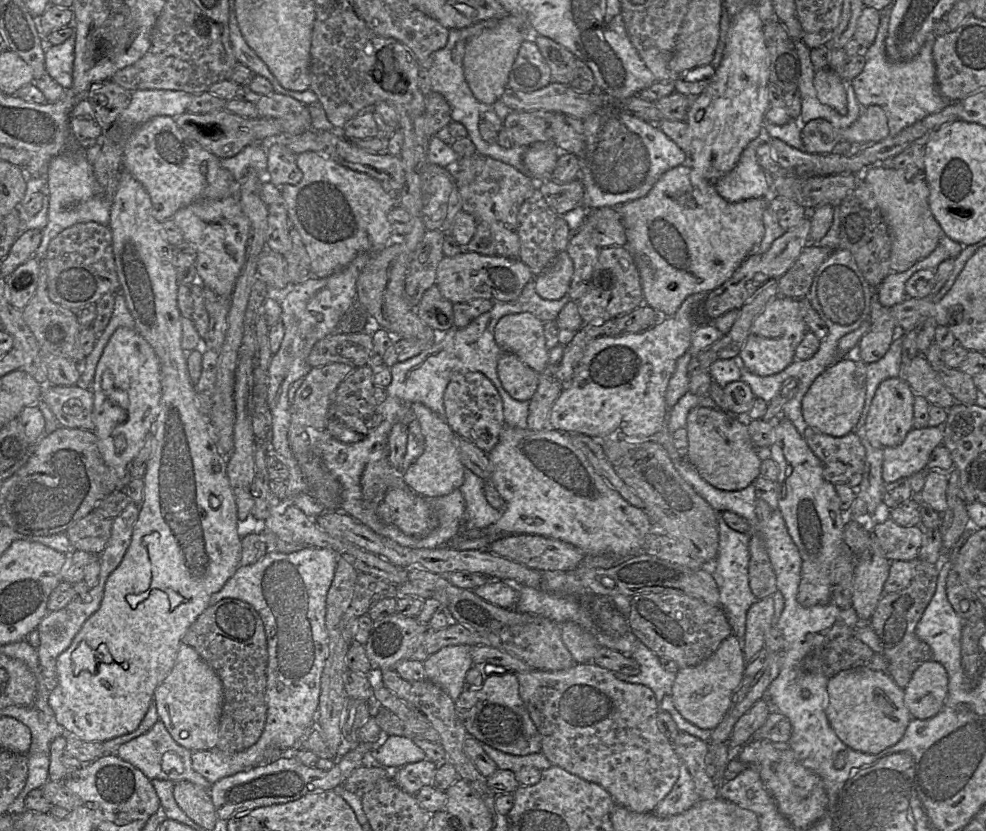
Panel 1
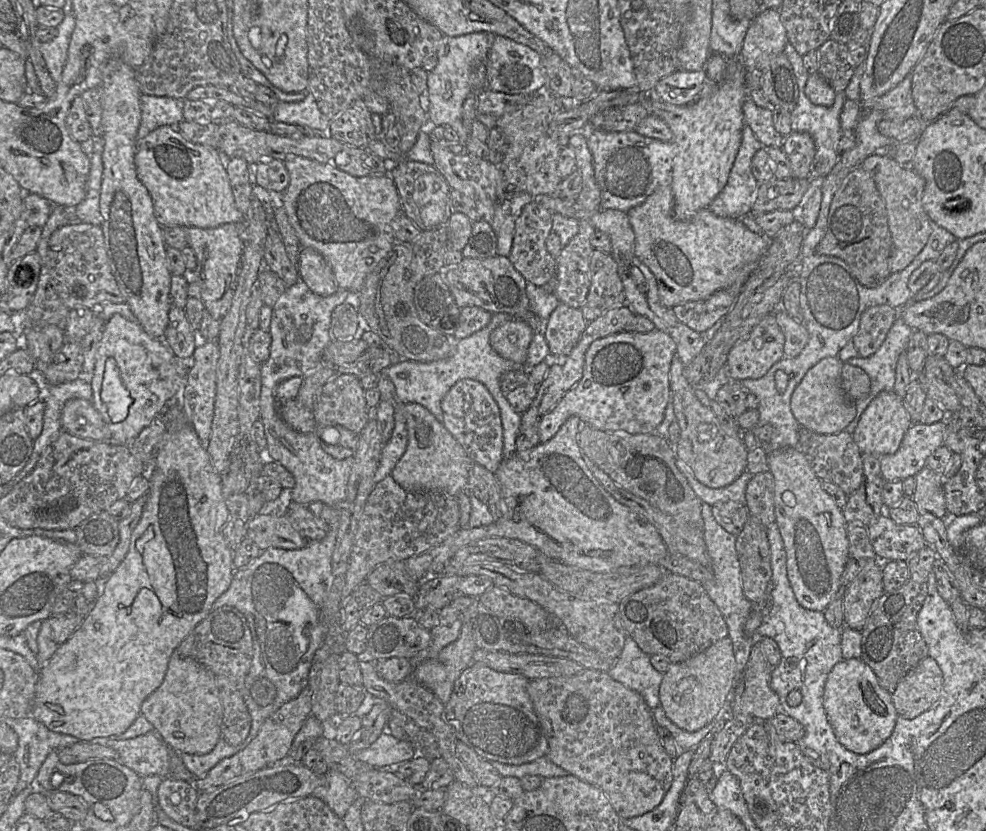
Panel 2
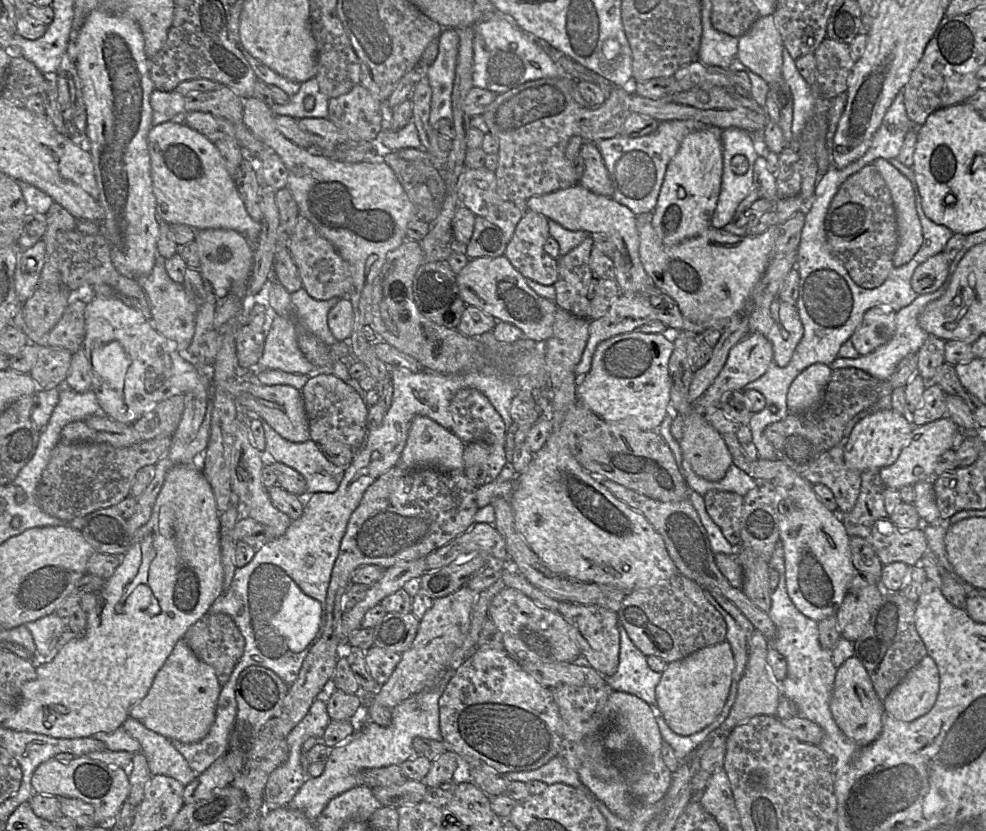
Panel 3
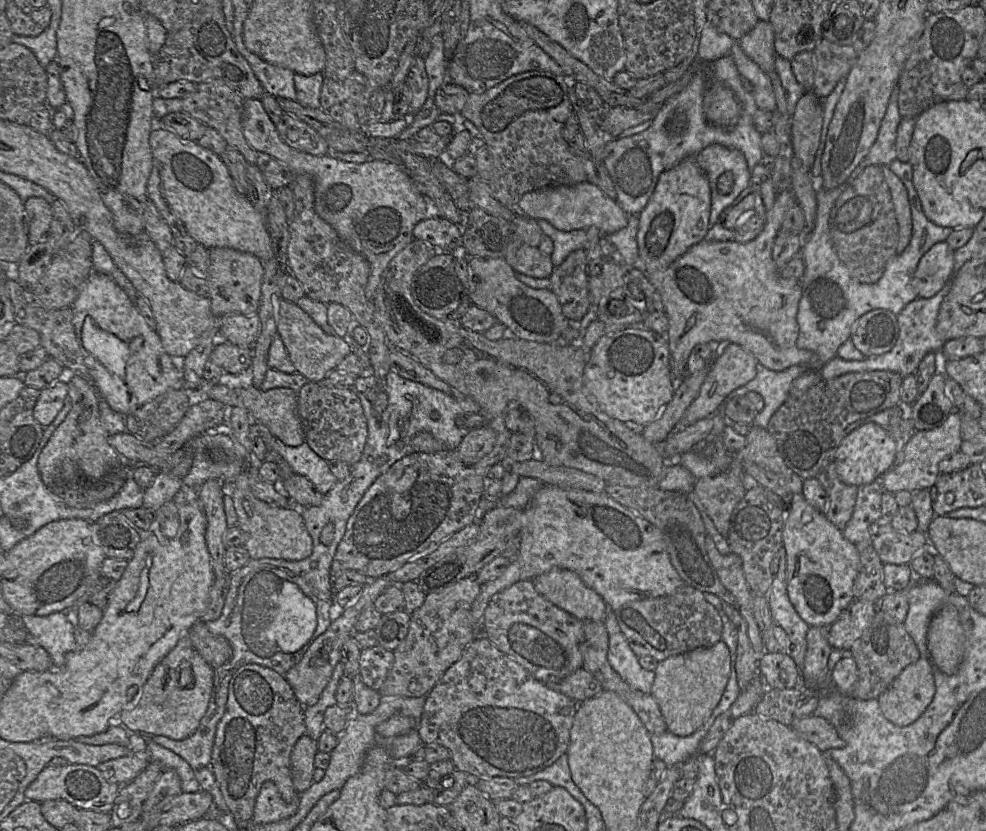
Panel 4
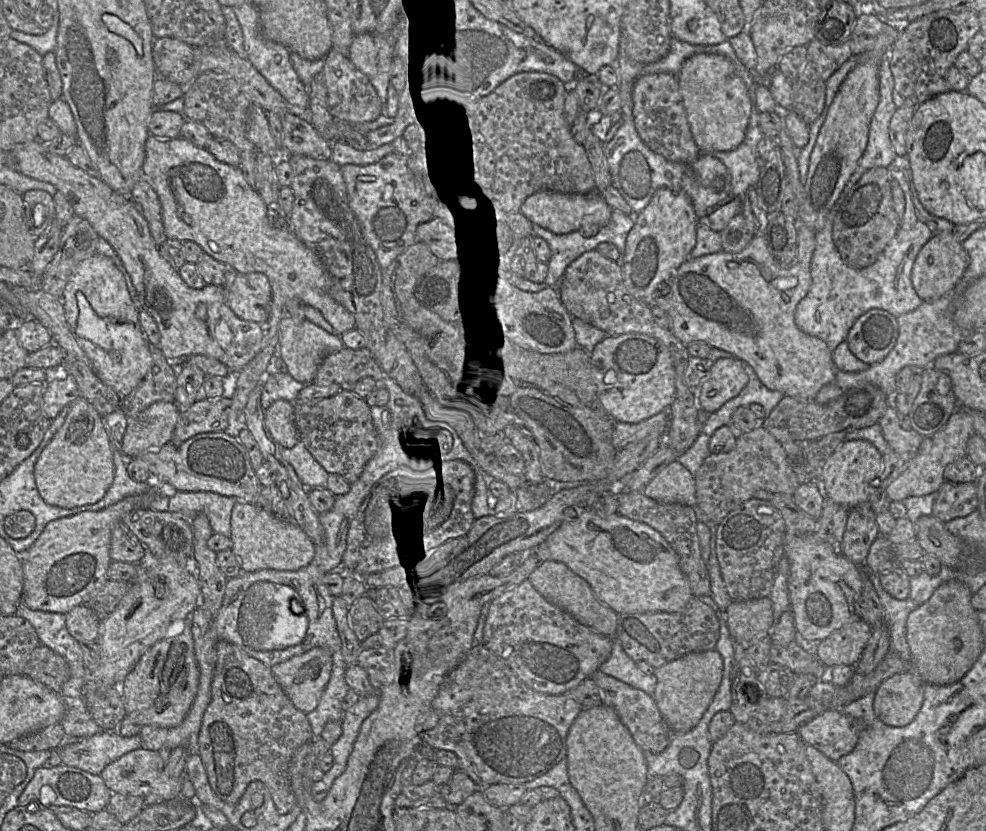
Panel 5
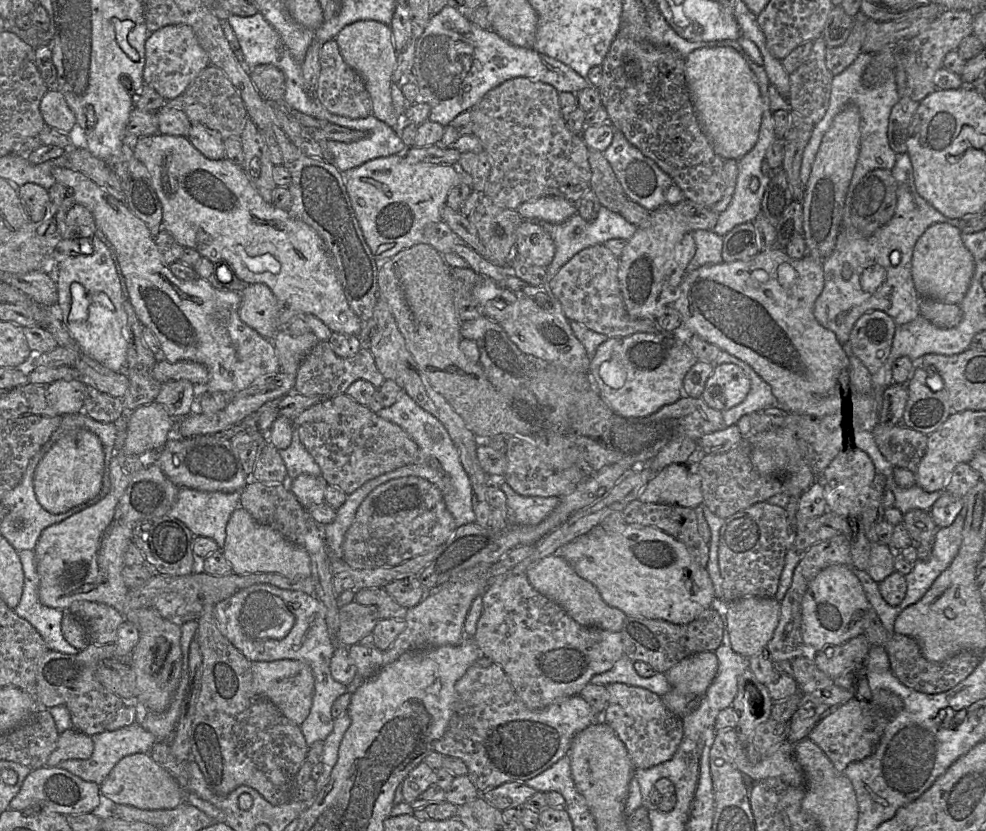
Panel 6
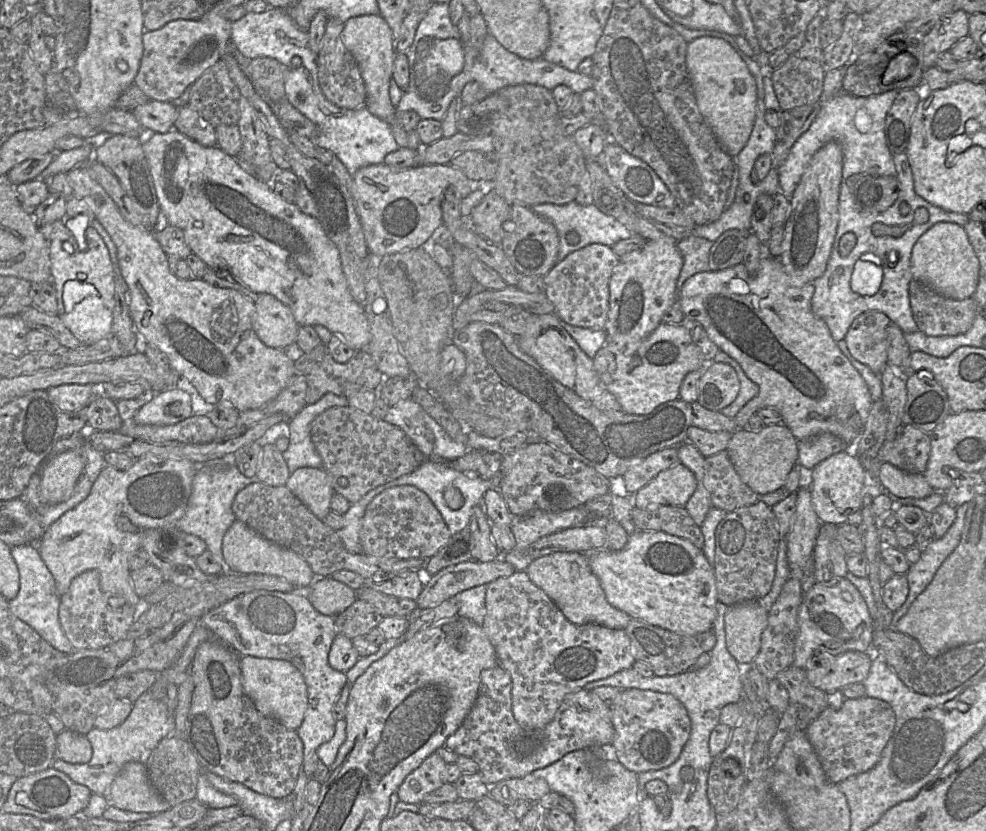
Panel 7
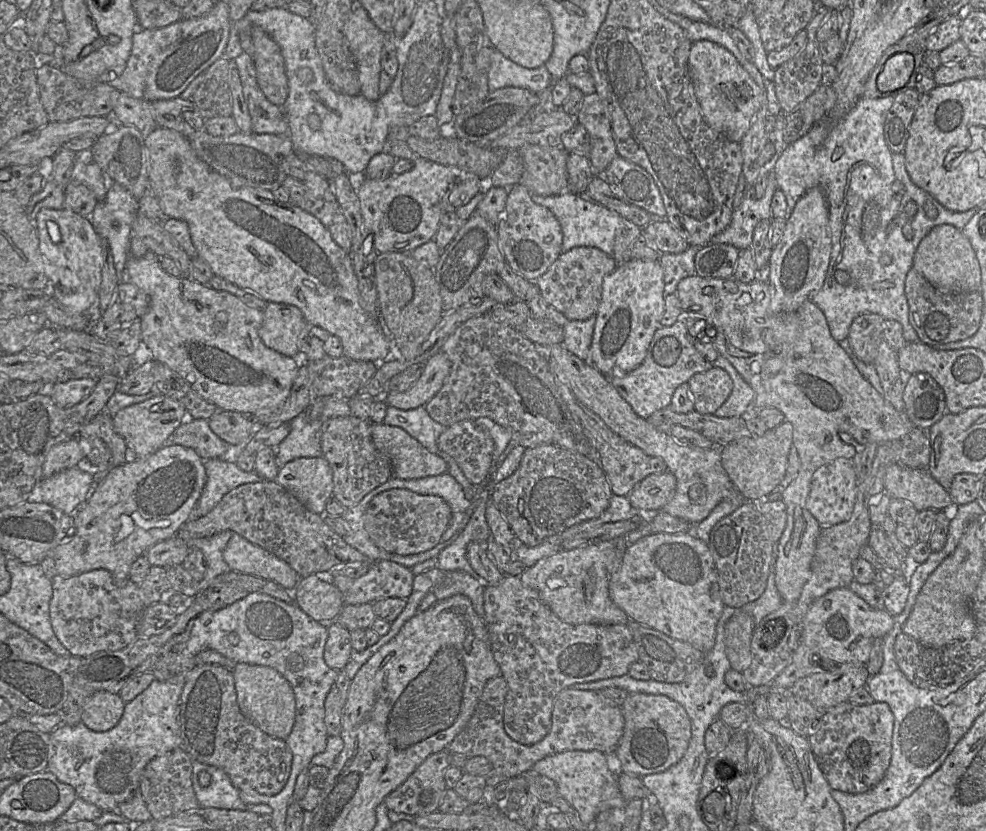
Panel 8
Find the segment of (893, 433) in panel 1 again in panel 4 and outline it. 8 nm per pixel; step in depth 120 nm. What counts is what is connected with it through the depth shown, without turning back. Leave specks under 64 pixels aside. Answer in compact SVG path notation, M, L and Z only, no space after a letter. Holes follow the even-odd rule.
M867 423L843 438L833 462L842 482L859 487L880 480L894 465L895 454L896 443L888 430L875 423Z

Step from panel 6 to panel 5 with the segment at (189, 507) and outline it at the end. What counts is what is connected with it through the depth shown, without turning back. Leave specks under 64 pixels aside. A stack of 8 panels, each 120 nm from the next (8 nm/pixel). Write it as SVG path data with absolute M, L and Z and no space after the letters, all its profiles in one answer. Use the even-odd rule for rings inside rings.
M181 492L170 497L168 512L184 515L192 520L199 513L204 513L214 533L230 537L231 513L238 501L233 496L223 496L213 492Z

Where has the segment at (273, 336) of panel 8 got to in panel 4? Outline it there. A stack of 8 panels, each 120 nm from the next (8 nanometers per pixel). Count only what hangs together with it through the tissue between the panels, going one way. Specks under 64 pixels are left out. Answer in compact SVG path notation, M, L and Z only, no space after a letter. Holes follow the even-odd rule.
M215 247L208 250L210 264L205 281L212 313L217 317L227 314L257 314L261 298L264 262L253 254L232 248Z

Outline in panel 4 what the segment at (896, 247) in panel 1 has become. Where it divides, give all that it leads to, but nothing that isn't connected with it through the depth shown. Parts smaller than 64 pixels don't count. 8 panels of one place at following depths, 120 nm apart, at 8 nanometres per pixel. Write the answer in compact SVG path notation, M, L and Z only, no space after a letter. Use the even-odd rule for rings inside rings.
M881 166L885 180L890 188L892 201L899 225L899 241L896 254L902 253L911 241L913 223L908 190L901 179L890 170L889 166Z

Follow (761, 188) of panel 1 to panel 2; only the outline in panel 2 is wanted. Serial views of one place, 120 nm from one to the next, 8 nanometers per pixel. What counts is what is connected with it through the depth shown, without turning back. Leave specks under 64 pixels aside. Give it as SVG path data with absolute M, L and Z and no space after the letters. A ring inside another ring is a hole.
M749 125L742 131L742 142L723 190L712 201L709 208L717 216L741 219L754 204L760 183L751 169L755 153L763 148Z

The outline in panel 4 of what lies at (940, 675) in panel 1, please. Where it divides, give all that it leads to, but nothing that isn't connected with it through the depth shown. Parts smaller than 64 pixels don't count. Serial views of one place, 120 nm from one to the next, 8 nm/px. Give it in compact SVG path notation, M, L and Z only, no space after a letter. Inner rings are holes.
M920 657L904 668L877 700L887 720L908 726L922 715L934 695L933 664L929 658Z

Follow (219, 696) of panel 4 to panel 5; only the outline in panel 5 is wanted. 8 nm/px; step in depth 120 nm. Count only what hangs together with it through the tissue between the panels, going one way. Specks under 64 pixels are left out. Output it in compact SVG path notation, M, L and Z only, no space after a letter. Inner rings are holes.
M202 638L194 640L195 657L200 671L199 687L195 697L195 700L191 706L190 711L183 720L183 722L171 728L163 728L152 725L142 726L140 736L142 739L142 747L152 751L160 751L162 748L170 748L173 750L176 747L182 747L190 755L199 753L199 733L202 725L202 719L204 712L211 701L211 682L217 660L216 649L213 647L210 649L208 657L204 655L204 649L202 649Z

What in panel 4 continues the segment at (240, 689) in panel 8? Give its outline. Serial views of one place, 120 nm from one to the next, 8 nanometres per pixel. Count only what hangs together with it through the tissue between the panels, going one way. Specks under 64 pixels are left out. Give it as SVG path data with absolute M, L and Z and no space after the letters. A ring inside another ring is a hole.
M387 577L369 580L350 605L336 612L328 629L310 645L302 659L285 674L286 681L290 684L295 696L303 706L313 706L318 702L336 665L340 661L342 645L354 634L354 625L358 616L365 608L374 604L376 598L391 584Z

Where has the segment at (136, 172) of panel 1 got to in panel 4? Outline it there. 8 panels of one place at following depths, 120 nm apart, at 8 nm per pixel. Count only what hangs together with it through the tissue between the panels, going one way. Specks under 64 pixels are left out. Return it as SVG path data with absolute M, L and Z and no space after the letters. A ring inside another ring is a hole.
M158 121L150 133L152 170L147 182L147 196L166 221L173 236L187 233L198 244L207 249L227 247L248 252L262 262L272 258L272 242L266 226L265 216L255 209L247 196L240 194L221 158L197 142L186 140L162 128Z

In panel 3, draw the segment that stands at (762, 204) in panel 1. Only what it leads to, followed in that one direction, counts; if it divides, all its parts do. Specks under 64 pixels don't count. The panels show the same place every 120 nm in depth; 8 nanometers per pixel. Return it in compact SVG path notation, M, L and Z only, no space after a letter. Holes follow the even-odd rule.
M778 197L774 211L777 223L757 236L738 236L723 228L708 227L698 236L676 245L666 246L658 238L652 225L652 212L636 216L639 236L639 258L653 284L672 298L682 315L707 329L719 329L741 311L754 288L761 280L775 245L779 226L799 210L805 208L802 198Z

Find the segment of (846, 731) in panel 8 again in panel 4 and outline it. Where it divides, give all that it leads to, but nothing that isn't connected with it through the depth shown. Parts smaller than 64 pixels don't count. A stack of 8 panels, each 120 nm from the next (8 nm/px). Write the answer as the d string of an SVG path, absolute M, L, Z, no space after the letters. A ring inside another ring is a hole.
M811 715L795 720L791 728L822 752L843 748L846 742L838 735L835 727L825 718Z

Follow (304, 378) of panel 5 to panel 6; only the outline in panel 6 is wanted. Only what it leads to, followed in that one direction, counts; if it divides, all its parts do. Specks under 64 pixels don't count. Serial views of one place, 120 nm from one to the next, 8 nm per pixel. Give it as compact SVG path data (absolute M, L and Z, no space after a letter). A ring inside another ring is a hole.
M286 327L279 329L273 338L273 344L279 359L280 370L296 376L301 362L318 341L312 331L293 336Z

